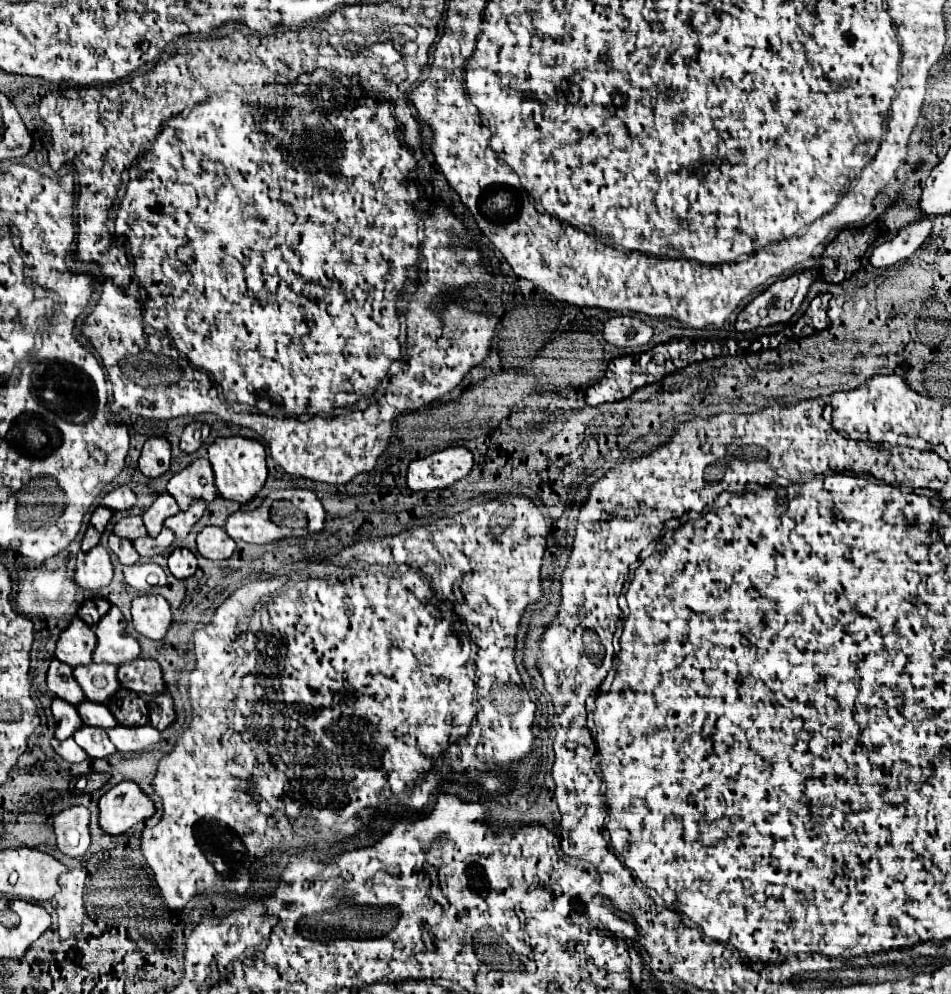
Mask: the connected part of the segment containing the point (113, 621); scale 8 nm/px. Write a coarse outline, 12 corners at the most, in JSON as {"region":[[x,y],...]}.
{"region":[[116,606],[98,622],[94,662],[122,666],[140,658]]}

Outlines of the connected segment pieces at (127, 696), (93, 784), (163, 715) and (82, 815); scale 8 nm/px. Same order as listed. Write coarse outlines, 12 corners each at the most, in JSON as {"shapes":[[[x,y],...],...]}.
{"shapes":[[[120,688],[108,702],[122,726],[148,724],[148,704]],[[92,772],[84,792],[96,792],[110,780],[110,774]],[[160,694],[152,702],[150,724],[166,730],[176,720],[172,696]],[[62,810],[52,824],[58,850],[78,858],[90,848],[90,810]]]}

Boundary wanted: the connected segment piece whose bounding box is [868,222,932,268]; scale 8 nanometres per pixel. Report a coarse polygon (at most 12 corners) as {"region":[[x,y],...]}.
{"region":[[914,222],[872,248],[868,262],[890,268],[910,258],[928,238],[932,222]]}

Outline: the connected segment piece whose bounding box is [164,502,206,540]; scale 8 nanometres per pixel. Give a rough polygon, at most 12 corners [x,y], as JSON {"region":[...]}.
{"region":[[194,502],[164,522],[178,540],[190,534],[202,518],[206,504]]}

